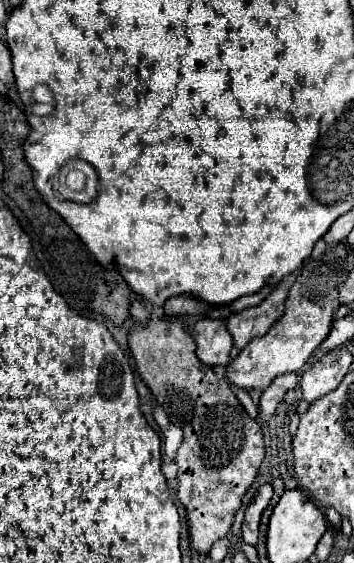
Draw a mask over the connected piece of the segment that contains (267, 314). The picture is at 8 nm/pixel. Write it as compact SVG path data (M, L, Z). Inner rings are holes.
M282 281L280 285L276 285L270 291L270 295L260 305L230 315L228 331L232 333L234 347L238 351L244 349L252 339L266 335L268 329L274 325L274 321L278 321L278 317L282 317L288 289L290 289L288 281Z

